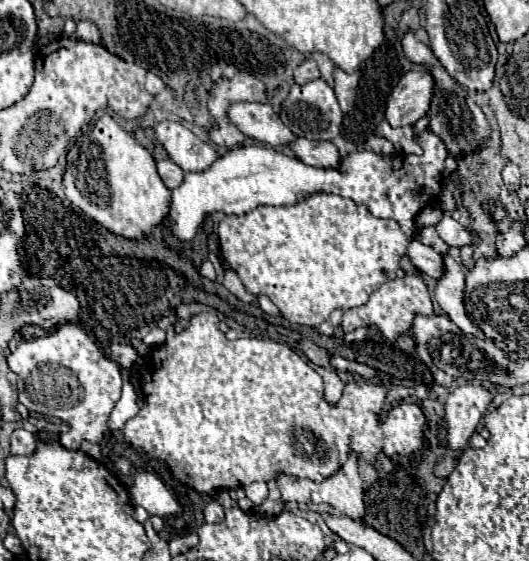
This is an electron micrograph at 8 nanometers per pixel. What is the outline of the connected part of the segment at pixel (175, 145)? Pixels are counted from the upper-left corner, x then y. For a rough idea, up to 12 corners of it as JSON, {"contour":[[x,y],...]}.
{"contour":[[160,122],[156,138],[184,172],[220,158],[178,122]]}

